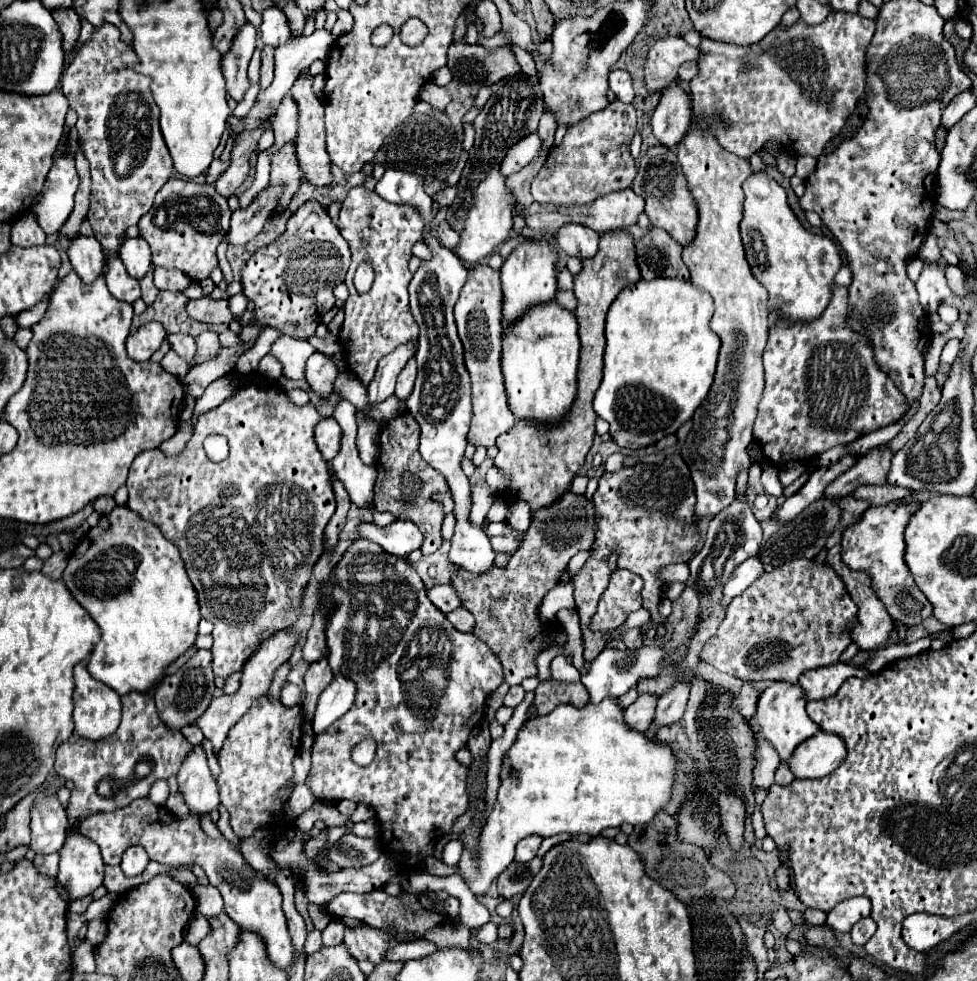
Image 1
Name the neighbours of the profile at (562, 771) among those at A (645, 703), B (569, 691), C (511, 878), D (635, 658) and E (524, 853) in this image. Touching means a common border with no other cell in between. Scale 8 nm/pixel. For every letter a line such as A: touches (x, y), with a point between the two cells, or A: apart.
A: touches (630, 724)
B: touches (562, 704)
C: touches (505, 868)
D: touches (602, 700)
E: touches (523, 838)

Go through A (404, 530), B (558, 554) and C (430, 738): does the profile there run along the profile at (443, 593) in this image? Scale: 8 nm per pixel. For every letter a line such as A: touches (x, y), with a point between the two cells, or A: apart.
A: apart
B: touches (456, 593)
C: touches (433, 603)

